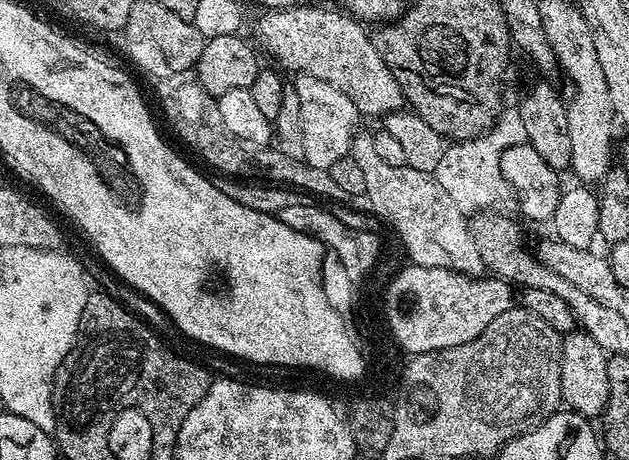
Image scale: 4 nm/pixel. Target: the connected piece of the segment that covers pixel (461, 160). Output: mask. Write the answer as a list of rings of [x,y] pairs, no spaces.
[[[505,111],[497,118],[493,127],[480,137],[470,141],[458,141],[445,150],[443,160],[435,174],[437,181],[455,199],[455,203],[467,215],[485,215],[490,211],[501,211],[508,201],[514,200],[514,191],[510,188],[503,171],[500,170],[500,156],[509,147],[526,143],[523,122],[517,111]]]

